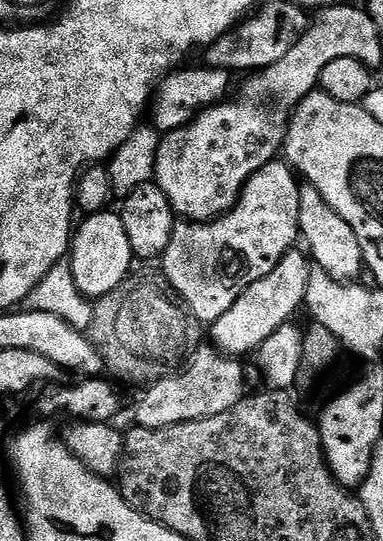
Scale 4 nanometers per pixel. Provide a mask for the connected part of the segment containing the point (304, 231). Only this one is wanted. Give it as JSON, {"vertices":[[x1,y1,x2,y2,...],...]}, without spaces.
{"vertices":[[304,183,299,189,299,234,302,243,307,243,306,251,318,271,329,274,335,280,355,282,364,275,363,251,361,242,357,242,357,234,353,234,353,226,317,194,312,184]]}

